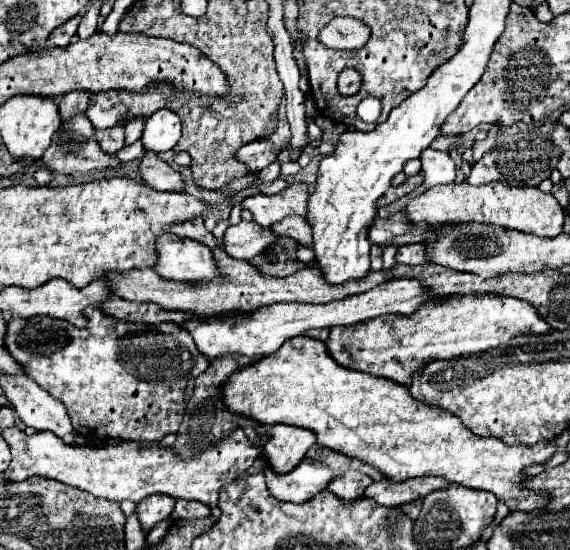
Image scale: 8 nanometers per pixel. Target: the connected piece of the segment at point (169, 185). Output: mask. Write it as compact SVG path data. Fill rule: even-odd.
M148 151L140 161L140 175L144 183L158 191L184 191L184 181L178 171L164 163L156 153Z

